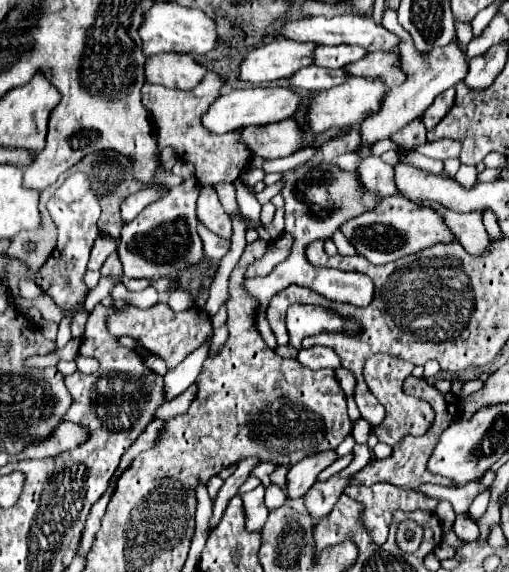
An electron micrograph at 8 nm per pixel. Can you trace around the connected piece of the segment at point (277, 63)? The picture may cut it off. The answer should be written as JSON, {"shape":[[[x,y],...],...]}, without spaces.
{"shape":[[[275,39],[267,45],[261,45],[253,51],[249,51],[241,63],[239,63],[239,79],[245,83],[269,83],[269,81],[277,81],[277,79],[285,79],[289,75],[293,75],[295,71],[299,71],[301,67],[311,65],[311,53],[313,53],[315,45],[313,43],[297,43],[297,41],[289,41],[289,39]]]}

